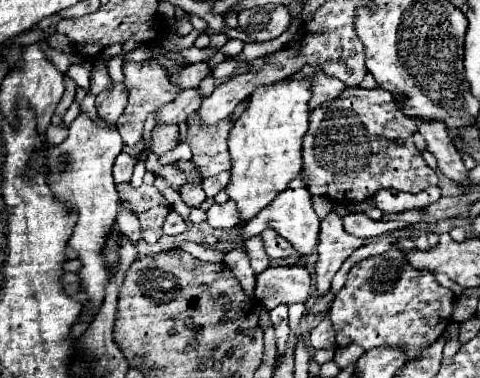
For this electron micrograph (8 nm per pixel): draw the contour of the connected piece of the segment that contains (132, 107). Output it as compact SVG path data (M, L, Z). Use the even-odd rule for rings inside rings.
M153 59L143 61L143 63L133 63L133 61L131 61L131 63L125 65L123 73L125 73L125 85L127 85L127 89L129 89L129 103L127 103L127 107L125 107L125 117L121 117L121 119L117 121L117 131L119 131L119 135L123 137L123 143L125 143L127 147L133 147L133 145L137 145L137 141L141 139L143 123L145 123L147 115L153 113L153 111L157 111L159 105L171 103L171 101L181 93L181 89L179 89L173 81L169 81L169 77L165 75L163 67L161 67L159 63L155 63Z

